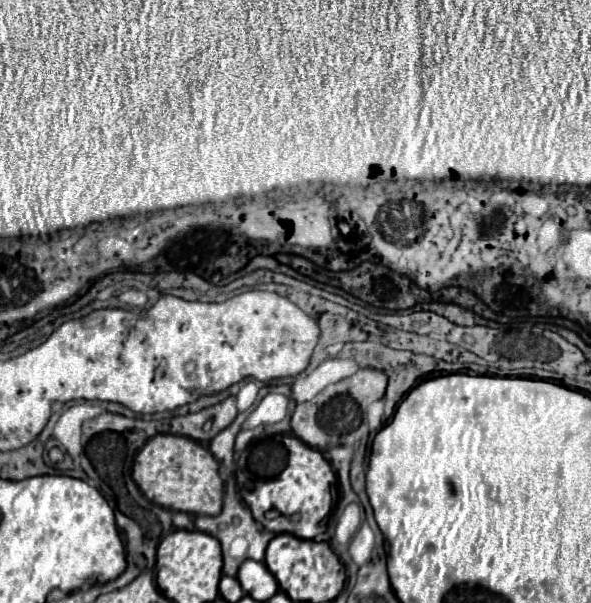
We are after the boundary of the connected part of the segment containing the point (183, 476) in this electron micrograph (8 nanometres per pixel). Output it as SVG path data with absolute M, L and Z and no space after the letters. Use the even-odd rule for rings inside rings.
M157 435L135 457L133 479L147 499L173 511L217 515L223 505L223 481L217 459L197 441L181 435Z

